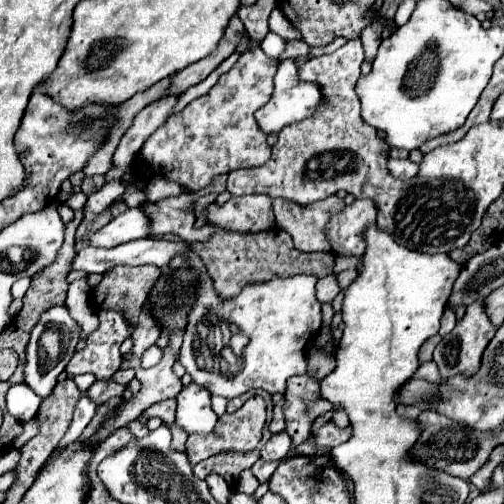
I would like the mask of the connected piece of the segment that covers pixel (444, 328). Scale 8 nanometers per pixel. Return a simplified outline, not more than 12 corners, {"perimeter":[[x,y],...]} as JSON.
{"perimeter":[[446,307],[440,321],[439,334],[444,337],[456,326],[455,312]]}

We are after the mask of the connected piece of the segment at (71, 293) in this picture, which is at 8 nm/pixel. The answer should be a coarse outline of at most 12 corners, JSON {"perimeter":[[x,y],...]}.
{"perimeter":[[86,279],[70,283],[66,307],[86,341],[98,327]]}

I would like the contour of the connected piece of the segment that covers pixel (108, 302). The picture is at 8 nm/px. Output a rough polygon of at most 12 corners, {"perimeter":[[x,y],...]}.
{"perimeter":[[122,265],[94,287],[98,309],[126,315],[132,329],[160,275],[156,265]]}

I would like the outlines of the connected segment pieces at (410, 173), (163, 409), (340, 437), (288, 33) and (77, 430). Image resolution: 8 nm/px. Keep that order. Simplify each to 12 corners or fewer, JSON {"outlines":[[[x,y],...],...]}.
{"outlines":[[[390,159],[388,169],[398,179],[418,175],[418,163]],[[176,399],[154,403],[144,417],[162,417],[164,423],[174,423]],[[328,421],[316,433],[316,447],[336,447],[350,439],[350,425]],[[279,6],[268,19],[271,32],[286,41],[302,39]],[[88,391],[80,393],[64,445],[80,437],[98,406]]]}

